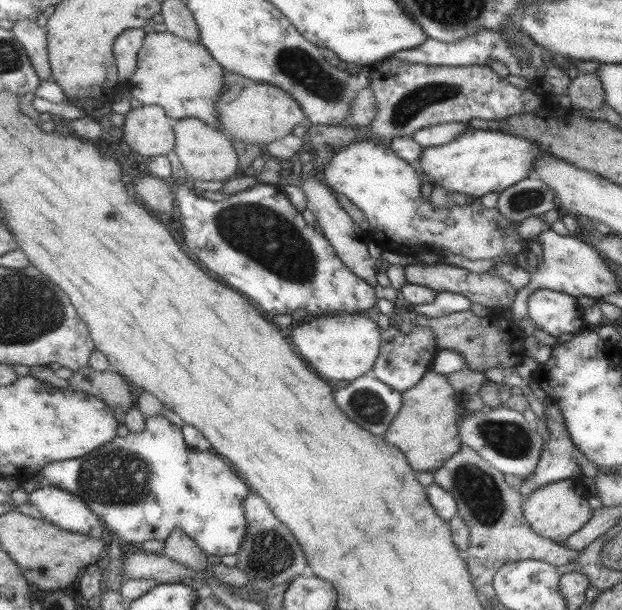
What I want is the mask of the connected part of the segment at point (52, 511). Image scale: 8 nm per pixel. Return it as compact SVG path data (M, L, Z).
M43 485L28 494L26 499L34 505L44 521L67 532L101 539L106 537L103 523L89 509L83 498L50 485Z

